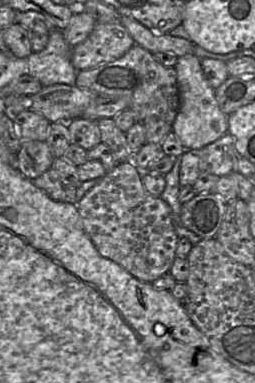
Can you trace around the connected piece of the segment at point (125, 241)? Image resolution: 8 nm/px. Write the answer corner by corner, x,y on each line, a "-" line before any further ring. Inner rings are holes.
125,161
105,173
76,203
84,231
99,254
145,283
169,272
175,259
177,236
170,206
148,194
142,184
142,170

